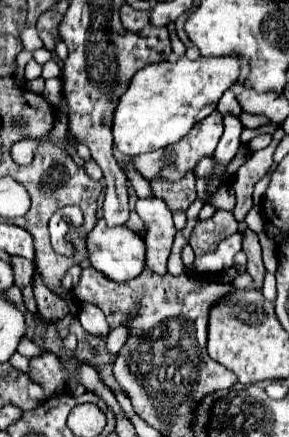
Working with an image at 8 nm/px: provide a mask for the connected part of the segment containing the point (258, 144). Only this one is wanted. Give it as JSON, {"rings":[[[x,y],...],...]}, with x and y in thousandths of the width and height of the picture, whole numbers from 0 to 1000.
{"rings":[[[900,304],[900,309],[886,309],[879,318],[858,323],[858,336],[865,336],[872,346],[900,346],[900,341],[927,336],[934,323],[941,323],[941,309],[934,309],[934,304]]]}

